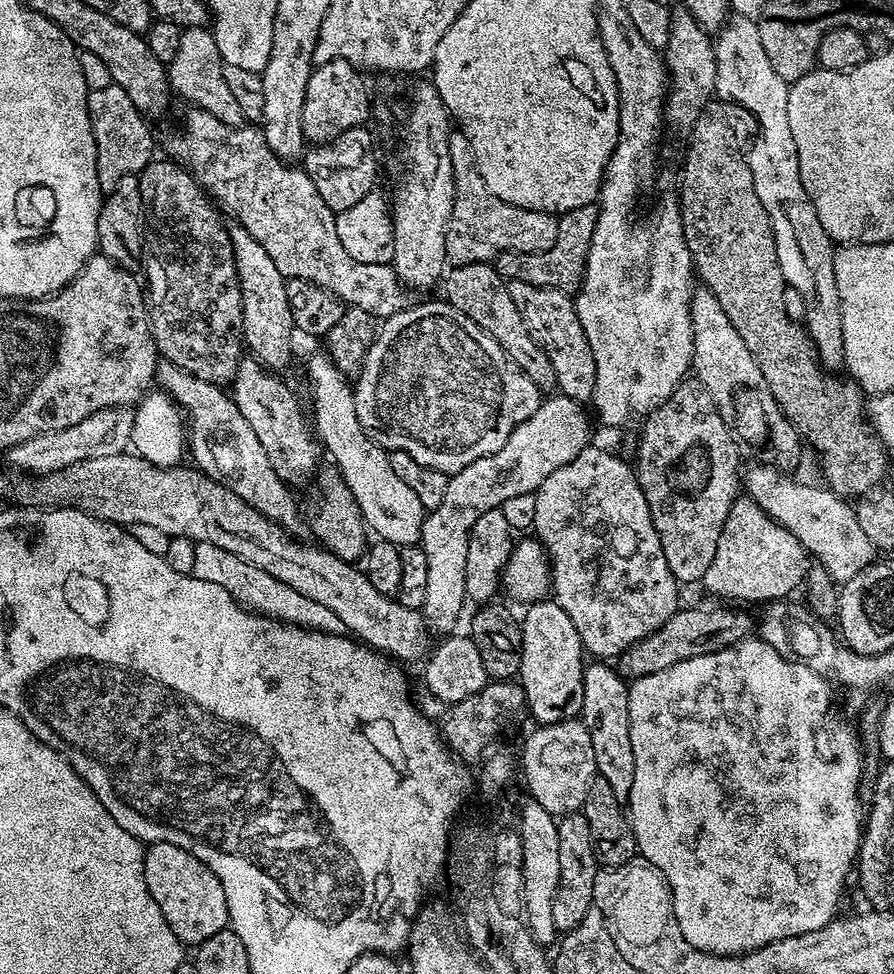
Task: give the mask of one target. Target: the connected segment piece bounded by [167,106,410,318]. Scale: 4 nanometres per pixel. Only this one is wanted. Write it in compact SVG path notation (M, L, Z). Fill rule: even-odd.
M195 106L187 110L189 112L184 116L180 132L174 133L168 140L167 155L181 168L188 169L217 201L222 200L236 211L238 222L250 234L254 234L262 246L266 246L266 254L270 254L274 266L278 266L285 278L302 278L314 282L330 290L345 305L366 310L377 318L387 318L409 307L409 289L396 275L396 269L391 264L358 262L346 252L342 238L338 238L336 213L324 201L322 194L318 194L314 182L303 167L293 166L276 154L259 127L227 124L214 118L214 114Z

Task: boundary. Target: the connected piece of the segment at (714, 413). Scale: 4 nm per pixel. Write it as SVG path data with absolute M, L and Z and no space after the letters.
M688 378L681 382L674 390L674 394L670 394L670 398L666 398L666 402L662 402L660 407L643 421L643 424L644 433L640 436L640 457L634 460L634 471L636 481L642 486L642 494L646 494L646 502L650 506L650 514L654 518L654 530L658 530L658 538L662 542L662 554L666 554L666 562L670 566L674 578L681 585L692 584L695 580L696 583L703 581L706 570L710 570L710 562L714 562L714 550L718 550L718 538L722 534L722 526L726 526L726 514L730 514L730 506L735 502L742 488L740 452L736 449L738 441L732 435L728 423L722 418L722 414L716 409L712 395L695 378Z

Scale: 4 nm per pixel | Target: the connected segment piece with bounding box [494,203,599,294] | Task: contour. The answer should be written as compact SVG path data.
M595 203L578 206L559 217L558 242L545 252L500 252L494 261L496 273L508 280L530 282L532 286L557 288L569 294L575 293L584 281L584 268L588 262L588 251L594 238L594 228L599 211Z

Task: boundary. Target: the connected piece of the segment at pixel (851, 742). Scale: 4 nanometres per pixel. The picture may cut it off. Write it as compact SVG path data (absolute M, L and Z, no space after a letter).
M759 638L740 640L734 646L726 646L722 650L714 650L714 654L698 654L698 658L686 658L686 662L677 662L666 670L658 670L658 674L646 674L642 678L631 681L628 684L628 697L630 698L630 746L634 749L634 778L636 786L634 794L626 801L626 813L634 835L639 855L643 859L656 865L656 869L664 873L664 880L672 891L672 904L674 918L678 918L678 926L687 942L697 947L700 951L712 952L716 956L743 956L745 952L753 952L762 946L766 946L775 940L781 940L787 936L801 936L807 932L818 930L826 926L831 920L837 919L836 907L840 904L840 894L844 890L844 879L848 871L853 871L858 860L860 841L862 839L862 812L860 816L860 780L864 776L864 758L862 751L862 740L857 729L852 728L844 720L839 720L832 713L832 692L828 689L829 681L823 675L808 667L807 664L800 664L796 660L788 660L774 646Z

